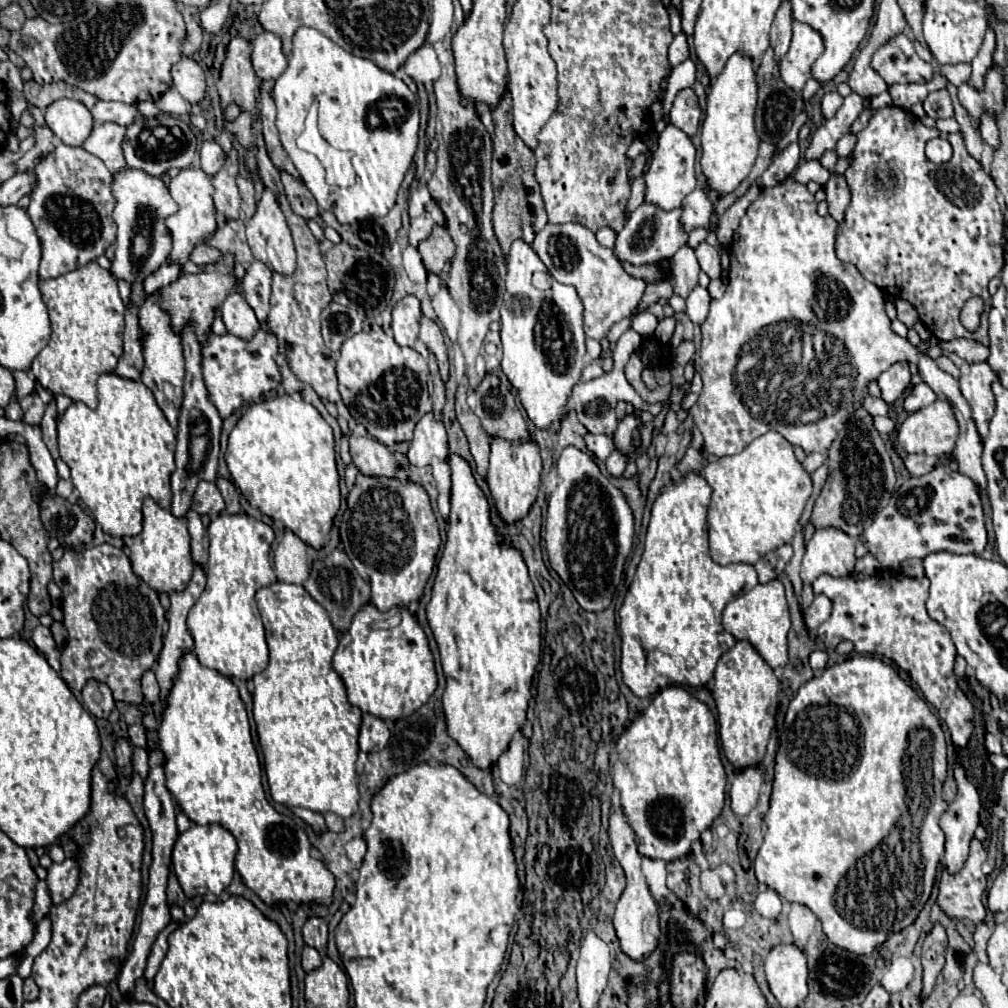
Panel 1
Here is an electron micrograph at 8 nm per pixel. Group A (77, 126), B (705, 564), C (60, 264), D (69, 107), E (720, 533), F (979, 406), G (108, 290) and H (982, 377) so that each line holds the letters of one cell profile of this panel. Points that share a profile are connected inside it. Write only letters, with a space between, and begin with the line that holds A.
A D
B
C
E
F H
G

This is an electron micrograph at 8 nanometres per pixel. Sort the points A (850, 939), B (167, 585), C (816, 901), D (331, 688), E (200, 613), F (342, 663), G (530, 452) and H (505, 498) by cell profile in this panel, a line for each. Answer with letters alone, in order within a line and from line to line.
A C
B
D
E
F
G H

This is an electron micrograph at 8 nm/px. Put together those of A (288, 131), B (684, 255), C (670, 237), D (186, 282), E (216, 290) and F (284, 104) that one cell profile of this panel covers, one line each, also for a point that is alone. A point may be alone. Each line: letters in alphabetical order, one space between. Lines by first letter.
A F
B
C
D E

